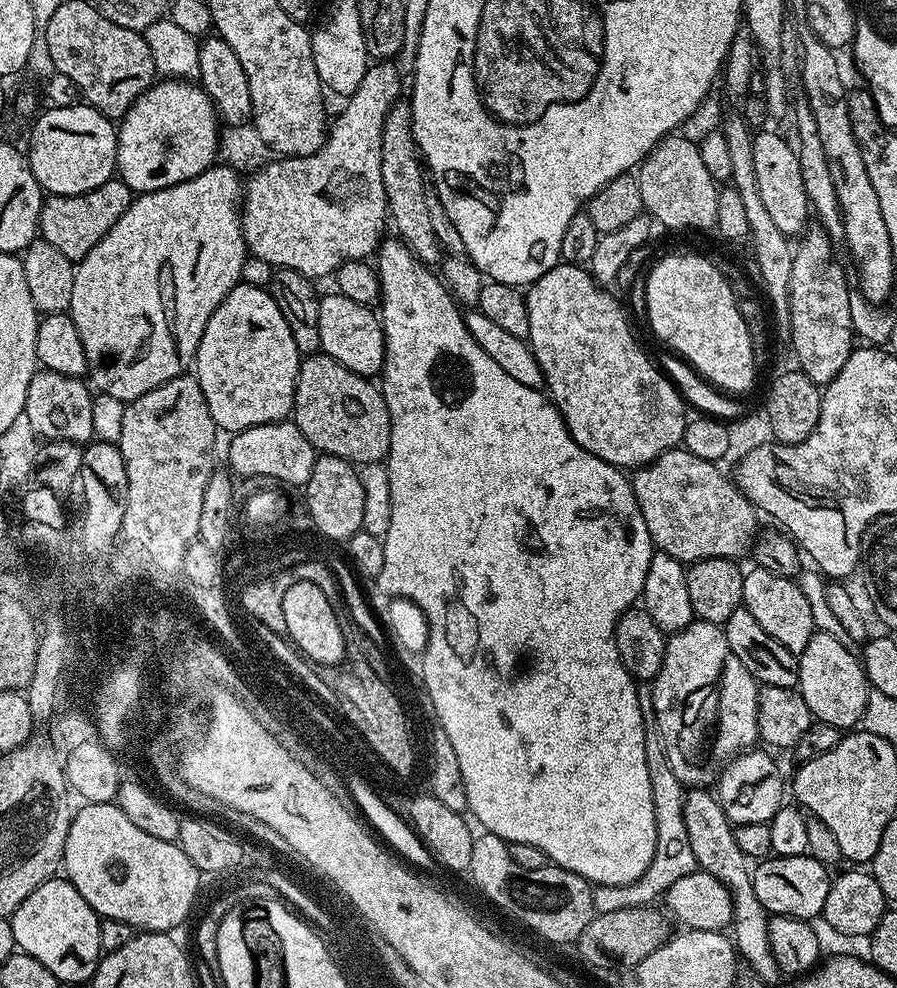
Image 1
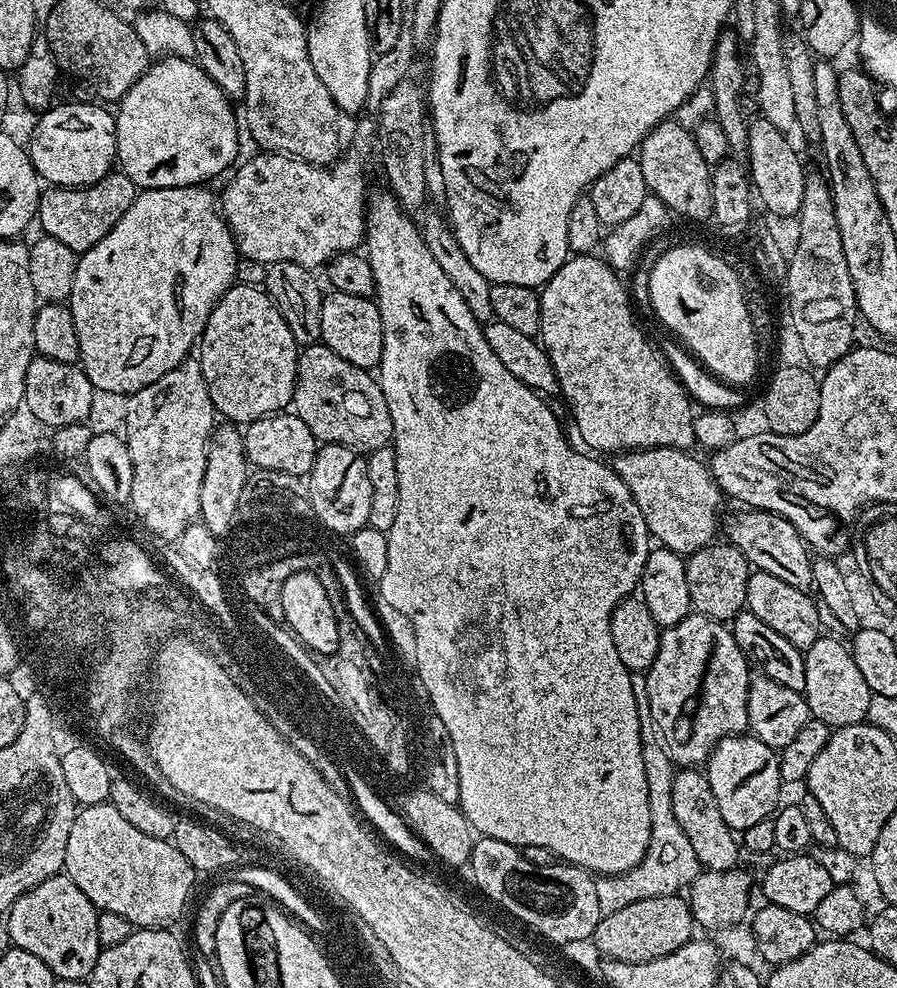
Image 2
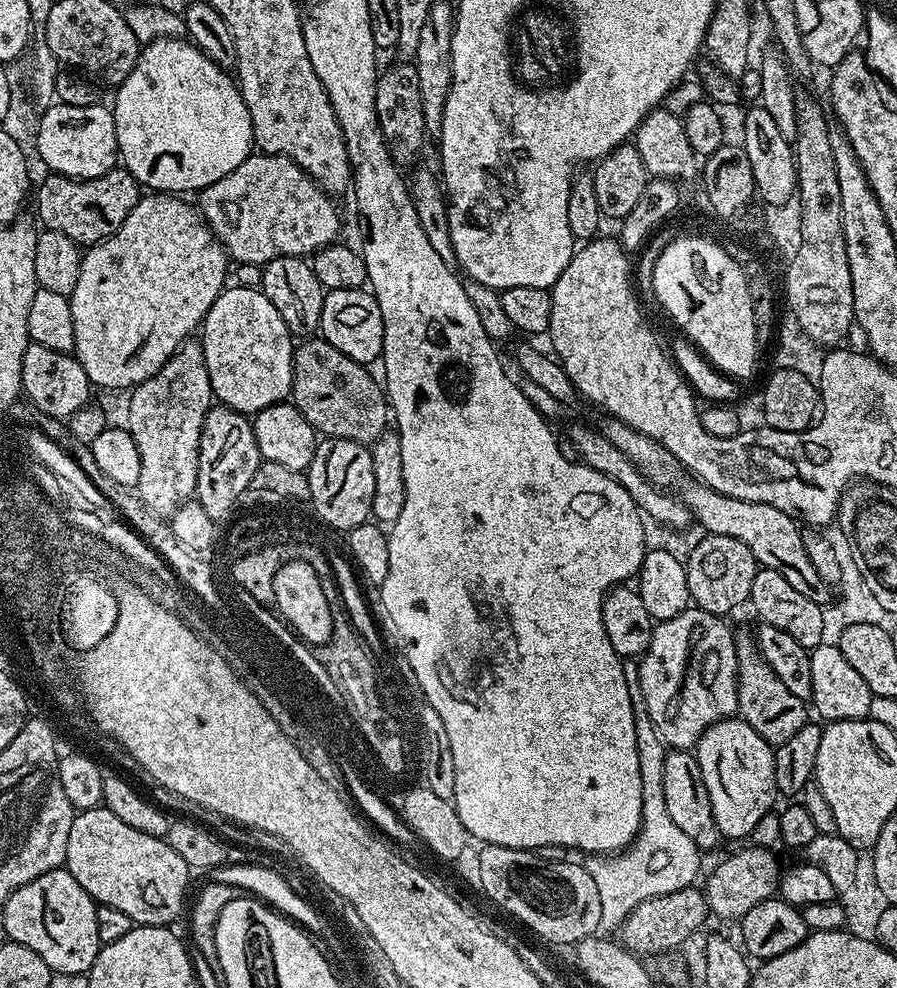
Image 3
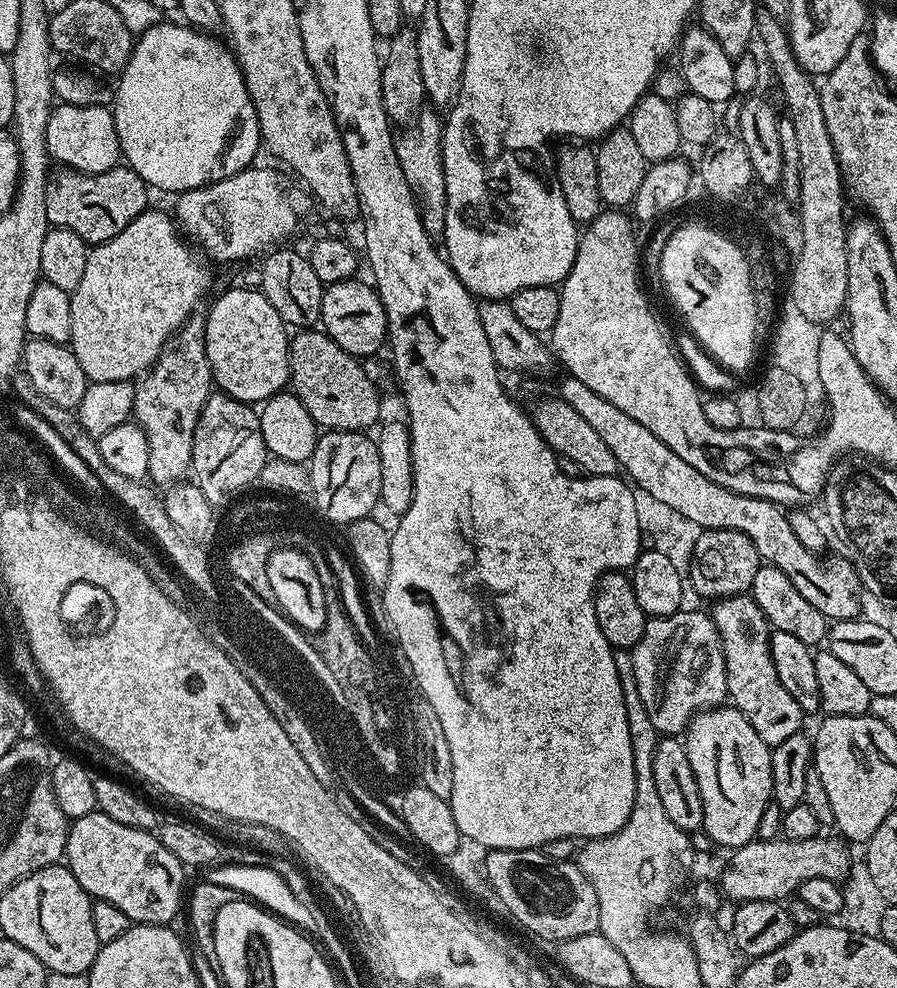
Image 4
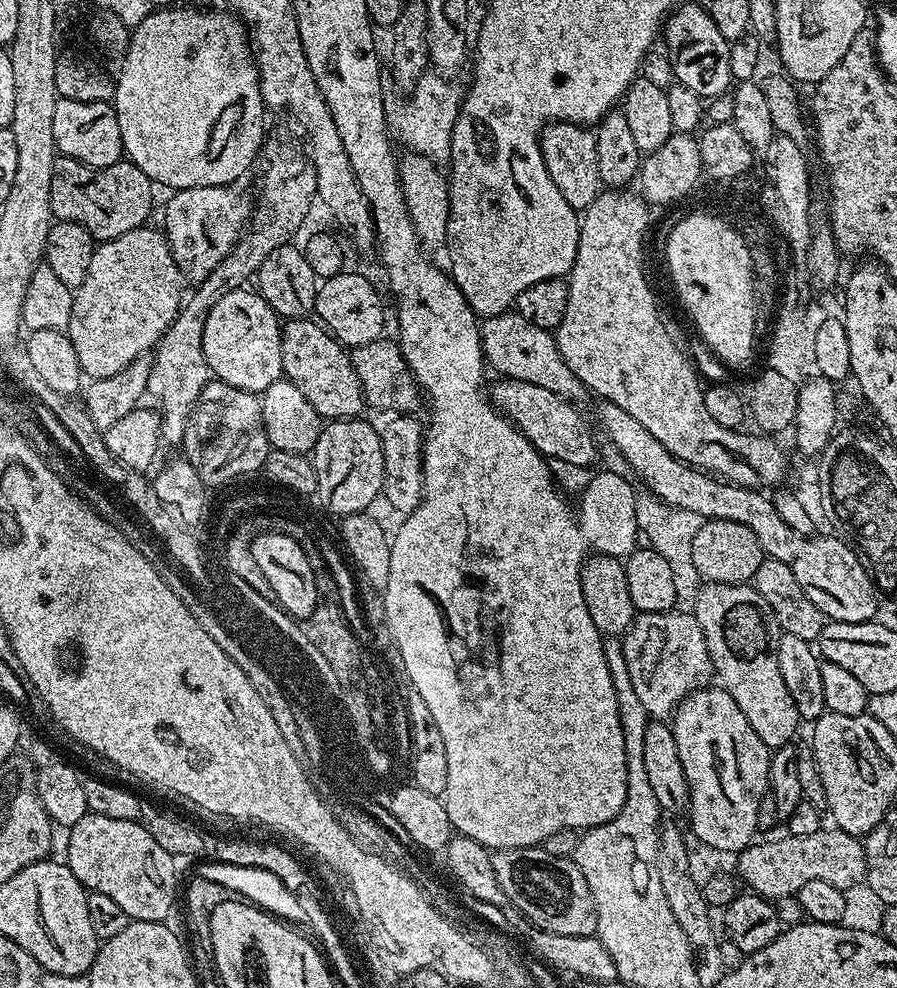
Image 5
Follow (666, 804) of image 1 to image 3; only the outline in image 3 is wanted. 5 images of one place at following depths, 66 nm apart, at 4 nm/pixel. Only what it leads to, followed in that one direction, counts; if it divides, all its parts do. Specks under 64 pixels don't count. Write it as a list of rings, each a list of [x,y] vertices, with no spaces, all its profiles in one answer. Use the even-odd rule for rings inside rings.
[[[635,659],[624,660],[624,673],[626,674],[626,686],[630,686],[630,702],[634,706],[634,734],[638,738],[638,770],[642,773],[642,822],[638,834],[631,844],[622,852],[615,854],[592,854],[587,857],[586,867],[590,878],[594,878],[594,886],[598,886],[598,899],[602,901],[601,925],[606,929],[619,929],[620,925],[639,903],[646,902],[658,895],[670,894],[672,891],[682,890],[697,883],[696,875],[700,872],[701,849],[690,842],[690,837],[682,834],[680,827],[670,818],[666,811],[666,797],[662,787],[662,770],[666,767],[664,753],[666,745],[660,739],[654,722],[650,722],[650,714],[646,706],[646,698],[642,698],[642,686],[640,685],[640,666]]]

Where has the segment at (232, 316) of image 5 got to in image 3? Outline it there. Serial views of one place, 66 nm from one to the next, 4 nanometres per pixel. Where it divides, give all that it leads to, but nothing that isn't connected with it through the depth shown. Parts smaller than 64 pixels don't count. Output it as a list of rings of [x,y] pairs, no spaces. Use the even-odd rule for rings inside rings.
[[[239,286],[225,287],[214,306],[210,306],[210,310],[204,316],[203,332],[204,357],[206,370],[210,374],[212,394],[223,407],[233,408],[235,412],[255,414],[266,406],[274,406],[289,399],[292,391],[294,337],[288,331],[282,314],[274,310],[274,302],[266,298],[263,290]]]

